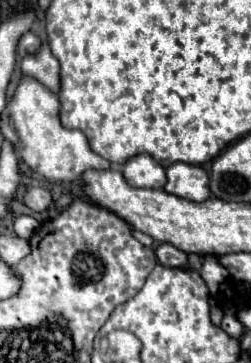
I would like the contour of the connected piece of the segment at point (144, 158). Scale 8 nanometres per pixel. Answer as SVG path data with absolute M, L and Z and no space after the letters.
M149 154L133 156L123 166L123 176L131 186L137 188L163 188L167 182L165 168L157 164Z

